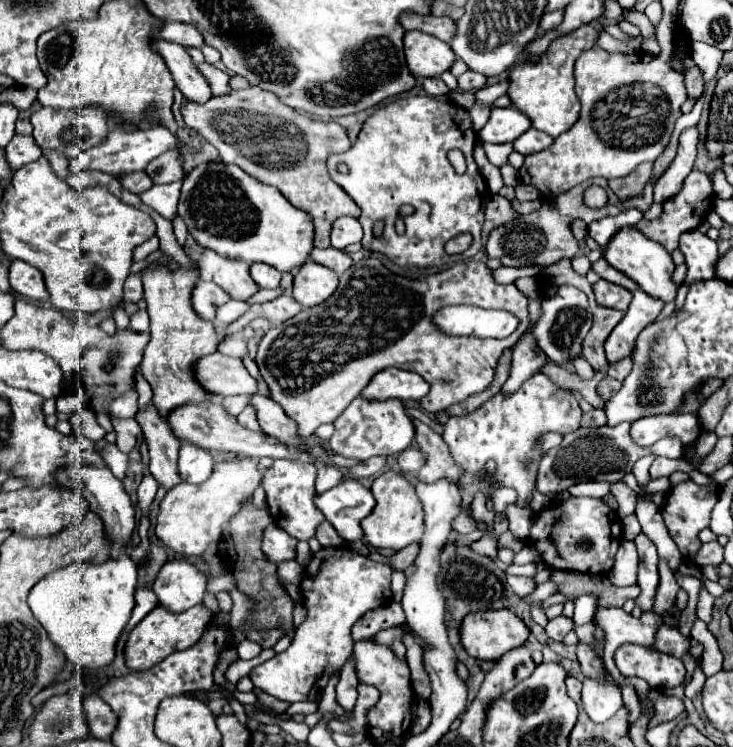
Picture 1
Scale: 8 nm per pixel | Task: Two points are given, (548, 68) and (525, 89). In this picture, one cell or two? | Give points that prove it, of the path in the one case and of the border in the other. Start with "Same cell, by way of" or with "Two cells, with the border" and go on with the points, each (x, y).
Same cell, by way of (526, 89)

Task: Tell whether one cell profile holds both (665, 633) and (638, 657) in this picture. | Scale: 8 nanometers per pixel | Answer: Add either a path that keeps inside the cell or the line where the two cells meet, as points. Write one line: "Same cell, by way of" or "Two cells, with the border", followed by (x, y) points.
Two cells, with the border (656, 650), (669, 654), (670, 656), (675, 656), (676, 658), (682, 660), (687, 672), (684, 680), (684, 685)

